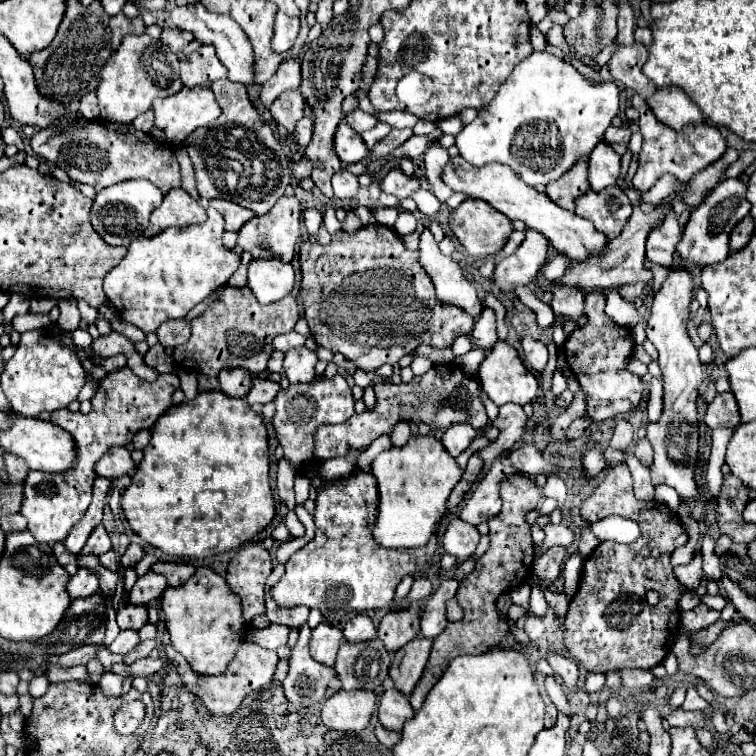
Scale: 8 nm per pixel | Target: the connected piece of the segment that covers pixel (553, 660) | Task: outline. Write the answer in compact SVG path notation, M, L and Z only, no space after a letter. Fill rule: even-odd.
M548 654L546 660L550 662L552 670L554 670L558 676L562 676L562 680L564 680L564 684L566 684L568 688L572 688L572 690L578 688L580 670L578 670L578 664L576 664L576 662L572 662L570 658L566 658L566 656L562 656L562 654Z

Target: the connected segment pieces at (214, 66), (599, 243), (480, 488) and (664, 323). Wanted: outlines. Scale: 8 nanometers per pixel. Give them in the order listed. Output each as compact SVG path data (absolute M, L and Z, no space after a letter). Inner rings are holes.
M208 44L200 46L190 56L184 56L180 64L180 80L186 88L208 86L220 78L226 78L226 68L220 64L216 50Z
M456 156L448 160L448 164L444 166L442 178L454 192L466 192L472 198L486 200L490 206L506 214L510 220L522 220L526 228L532 228L544 234L556 250L564 252L572 260L588 260L592 256L600 256L600 252L604 250L604 244L608 244L608 240L604 240L604 236L600 236L600 232L596 232L592 224L588 224L588 220L556 206L552 200L548 200L546 194L540 194L532 186L526 186L522 180L518 180L516 172L512 172L504 164L492 162L482 168L476 168L464 162L462 156Z
M506 456L498 458L486 470L486 474L482 476L482 480L476 484L474 492L466 500L464 508L460 510L460 520L478 526L494 518L502 507L500 480L504 480L504 476L510 476L510 474L518 474L518 470L512 466L512 462Z
M668 266L668 276L660 290L654 294L650 318L648 318L648 340L656 346L660 358L660 370L664 376L664 412L658 424L646 426L646 438L654 448L654 464L650 466L652 484L672 486L680 496L696 496L698 488L694 482L694 464L698 458L698 416L696 398L698 388L704 380L704 366L698 360L698 350L692 344L686 322L690 316L690 302L694 298L692 272L684 266Z

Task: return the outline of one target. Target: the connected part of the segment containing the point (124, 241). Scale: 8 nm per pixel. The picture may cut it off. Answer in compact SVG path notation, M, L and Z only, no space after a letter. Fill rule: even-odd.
M130 180L120 182L116 186L104 188L96 194L94 206L90 212L90 220L94 230L112 246L128 246L134 238L142 236L142 232L148 226L150 214L160 206L164 194L148 180Z

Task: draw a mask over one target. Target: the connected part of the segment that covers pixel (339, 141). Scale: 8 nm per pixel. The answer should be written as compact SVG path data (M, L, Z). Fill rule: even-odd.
M340 122L338 128L336 128L334 148L336 148L336 154L338 154L342 164L360 162L370 154L370 150L366 148L364 140L360 138L360 134L354 132L346 122Z

